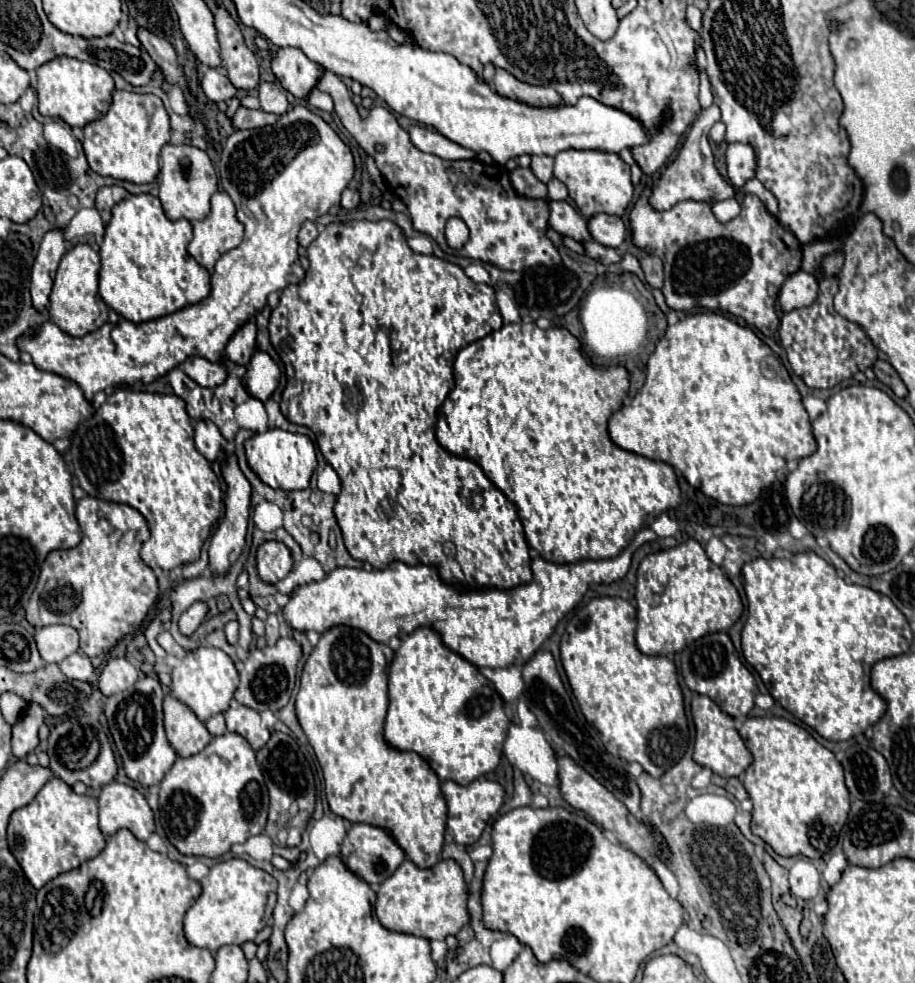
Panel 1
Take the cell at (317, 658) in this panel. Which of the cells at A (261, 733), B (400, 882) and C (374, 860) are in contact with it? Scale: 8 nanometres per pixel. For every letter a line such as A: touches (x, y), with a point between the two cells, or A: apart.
A: apart
B: touches (419, 866)
C: touches (386, 832)

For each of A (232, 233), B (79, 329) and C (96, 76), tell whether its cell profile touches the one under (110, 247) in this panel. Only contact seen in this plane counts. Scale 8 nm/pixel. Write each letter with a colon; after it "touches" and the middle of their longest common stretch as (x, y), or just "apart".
A: touches (190, 254)
B: touches (97, 282)
C: apart

